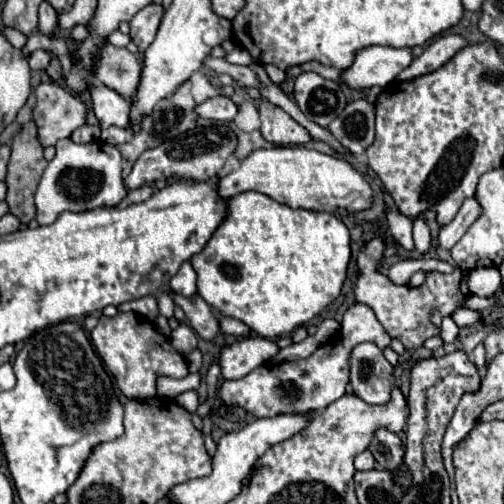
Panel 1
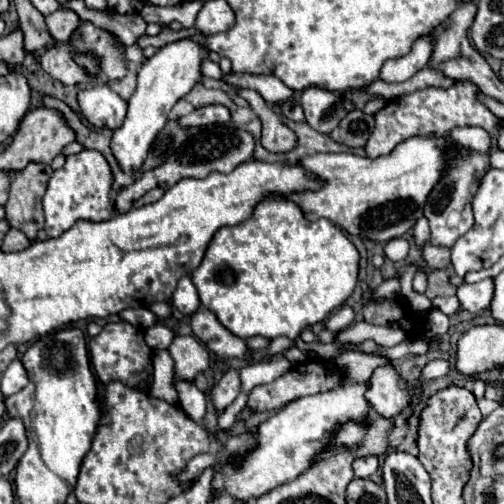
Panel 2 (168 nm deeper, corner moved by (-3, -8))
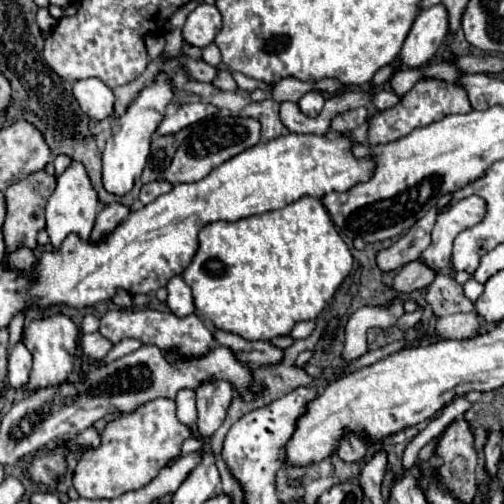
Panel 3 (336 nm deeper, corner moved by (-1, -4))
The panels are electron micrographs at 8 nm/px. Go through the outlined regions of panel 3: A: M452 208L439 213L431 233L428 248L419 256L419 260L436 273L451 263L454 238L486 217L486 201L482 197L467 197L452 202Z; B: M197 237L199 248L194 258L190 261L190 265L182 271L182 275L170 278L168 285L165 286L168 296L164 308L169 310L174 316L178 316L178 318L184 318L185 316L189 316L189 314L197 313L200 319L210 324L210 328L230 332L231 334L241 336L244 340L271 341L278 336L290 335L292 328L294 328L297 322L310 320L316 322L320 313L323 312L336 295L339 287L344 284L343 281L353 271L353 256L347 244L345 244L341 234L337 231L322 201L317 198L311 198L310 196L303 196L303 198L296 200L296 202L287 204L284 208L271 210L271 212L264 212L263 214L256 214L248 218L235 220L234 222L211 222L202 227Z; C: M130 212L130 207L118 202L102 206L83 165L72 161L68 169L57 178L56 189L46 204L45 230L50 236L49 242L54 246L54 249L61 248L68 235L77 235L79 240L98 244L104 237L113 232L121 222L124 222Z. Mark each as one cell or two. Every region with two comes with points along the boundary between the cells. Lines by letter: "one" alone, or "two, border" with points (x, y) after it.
A: one
B: two, border (181, 275), (181, 279), (190, 288), (195, 312)
C: two, border (102, 206), (95, 217), (89, 240)

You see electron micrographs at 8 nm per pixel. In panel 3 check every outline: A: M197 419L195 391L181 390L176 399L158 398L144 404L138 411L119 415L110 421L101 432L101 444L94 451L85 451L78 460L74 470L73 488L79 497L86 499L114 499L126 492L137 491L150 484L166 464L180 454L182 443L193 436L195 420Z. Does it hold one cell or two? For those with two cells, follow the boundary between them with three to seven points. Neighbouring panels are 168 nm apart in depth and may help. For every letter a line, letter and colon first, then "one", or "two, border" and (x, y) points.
A: two, border (175, 400), (175, 416), (192, 430)

